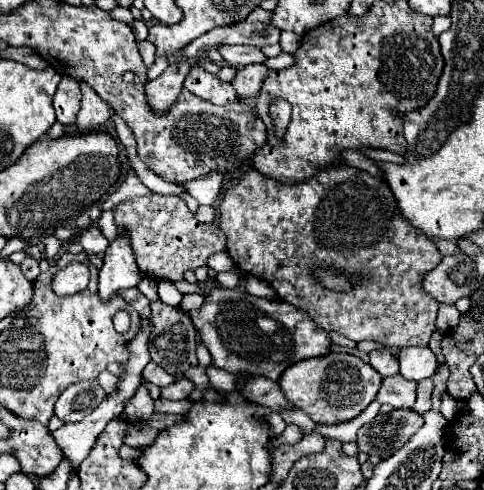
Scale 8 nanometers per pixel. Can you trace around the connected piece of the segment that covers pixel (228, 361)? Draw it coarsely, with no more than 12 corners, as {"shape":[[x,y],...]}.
{"shape":[[214,288],[194,326],[212,364],[278,380],[330,340],[296,308]]}

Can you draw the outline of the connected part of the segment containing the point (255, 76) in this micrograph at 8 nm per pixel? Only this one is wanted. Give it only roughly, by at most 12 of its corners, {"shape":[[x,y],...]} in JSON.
{"shape":[[248,64],[232,84],[240,98],[258,96],[268,68]]}

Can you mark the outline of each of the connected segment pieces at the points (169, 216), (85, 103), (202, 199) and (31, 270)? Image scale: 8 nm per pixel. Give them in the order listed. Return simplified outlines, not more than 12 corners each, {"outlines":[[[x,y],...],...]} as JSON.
{"outlines":[[[176,196],[112,208],[138,270],[182,282],[226,250]],[[88,84],[76,124],[90,132],[110,118],[110,106]],[[210,172],[186,182],[190,194],[208,206],[216,206],[224,176]],[[26,258],[22,266],[30,282],[38,278],[40,264],[34,258]]]}

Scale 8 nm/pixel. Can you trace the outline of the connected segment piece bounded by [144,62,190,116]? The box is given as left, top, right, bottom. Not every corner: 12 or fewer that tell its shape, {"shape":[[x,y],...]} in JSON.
{"shape":[[190,62],[170,64],[146,84],[146,100],[162,116],[176,104]]}

